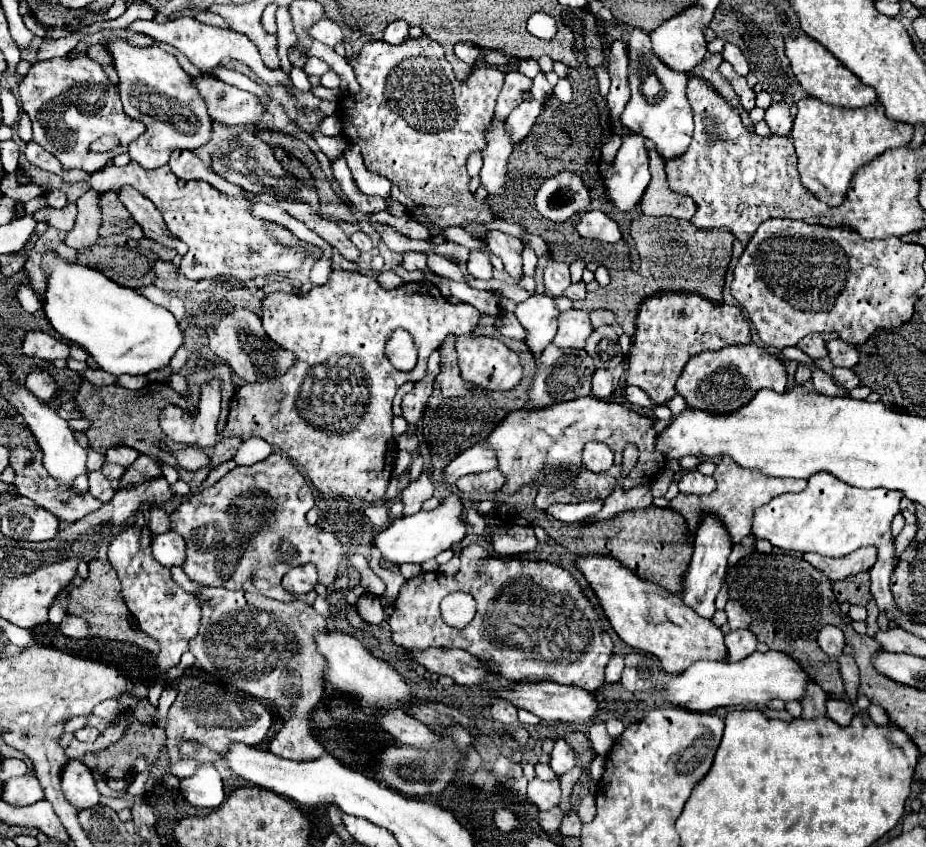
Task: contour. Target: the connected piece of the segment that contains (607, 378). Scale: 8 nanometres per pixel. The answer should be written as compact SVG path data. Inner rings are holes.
M595 369L593 381L591 381L591 393L595 397L611 397L613 393L613 383L611 383L611 373L607 369Z

